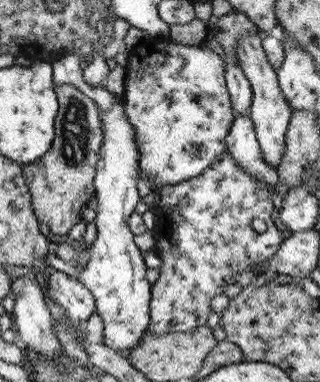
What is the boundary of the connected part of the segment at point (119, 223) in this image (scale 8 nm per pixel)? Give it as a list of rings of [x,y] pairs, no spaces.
[[[61,52],[50,58],[54,83],[74,85],[87,97],[91,97],[98,110],[103,112],[103,142],[94,174],[96,207],[92,221],[95,223],[96,235],[89,248],[87,264],[77,279],[93,296],[95,310],[103,323],[102,343],[122,355],[137,344],[149,325],[150,285],[145,280],[143,256],[133,243],[133,235],[125,223],[140,197],[137,194],[139,153],[135,147],[133,129],[123,114],[123,103],[116,103],[111,93],[107,93],[101,85],[87,85],[80,72],[83,63],[84,59],[77,53]]]

